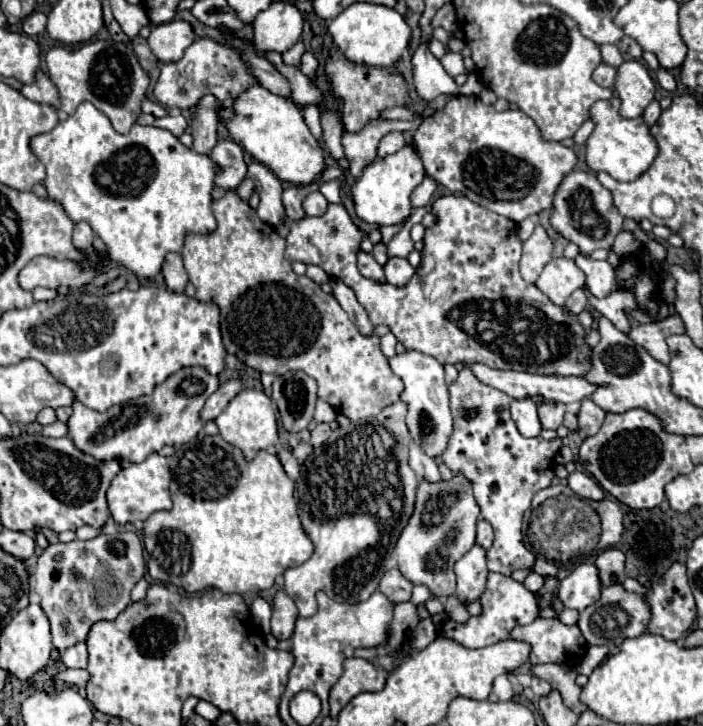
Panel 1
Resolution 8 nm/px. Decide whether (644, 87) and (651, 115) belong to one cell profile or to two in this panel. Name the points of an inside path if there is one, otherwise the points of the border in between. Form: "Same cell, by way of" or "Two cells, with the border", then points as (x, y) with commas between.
Two cells, with the border (642, 116), (643, 112), (645, 111), (645, 108), (647, 108), (647, 106), (649, 106), (649, 104), (654, 99), (658, 98)

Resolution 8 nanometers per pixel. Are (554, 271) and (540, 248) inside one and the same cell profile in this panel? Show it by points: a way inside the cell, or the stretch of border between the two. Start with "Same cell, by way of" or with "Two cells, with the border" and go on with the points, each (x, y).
Two cells, with the border (535, 283), (539, 279), (541, 272), (545, 269), (545, 266), (552, 260), (552, 257), (556, 255)

